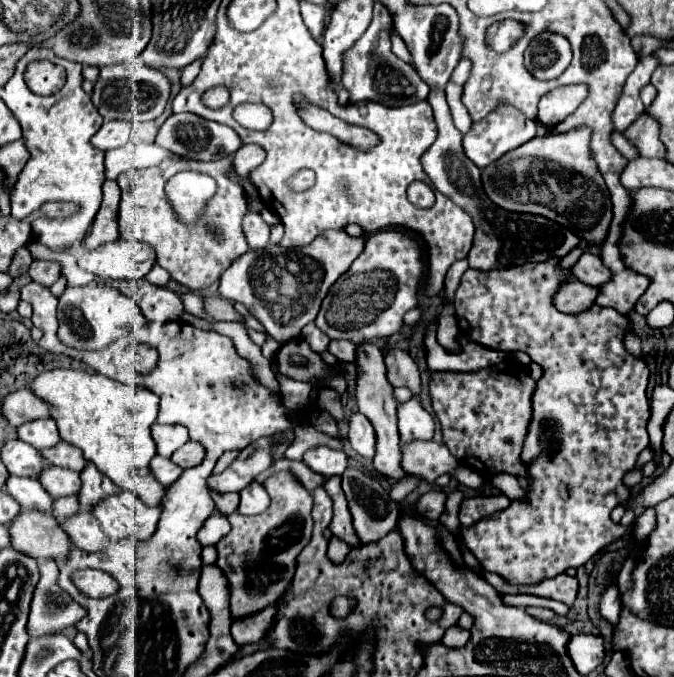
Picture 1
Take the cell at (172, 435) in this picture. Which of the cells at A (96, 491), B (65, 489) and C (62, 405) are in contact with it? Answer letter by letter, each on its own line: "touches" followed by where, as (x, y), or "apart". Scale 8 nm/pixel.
A: apart
B: apart
C: touches (152, 438)

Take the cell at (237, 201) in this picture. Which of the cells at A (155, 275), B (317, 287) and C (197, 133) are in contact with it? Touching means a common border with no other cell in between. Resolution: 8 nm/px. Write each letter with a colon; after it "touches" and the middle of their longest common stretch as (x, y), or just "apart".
A: touches (165, 269)
B: touches (230, 265)
C: touches (203, 160)

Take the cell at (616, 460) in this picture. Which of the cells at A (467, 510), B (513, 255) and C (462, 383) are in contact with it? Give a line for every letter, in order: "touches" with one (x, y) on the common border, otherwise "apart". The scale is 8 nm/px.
A: touches (486, 516)
B: touches (514, 265)
C: touches (527, 433)

